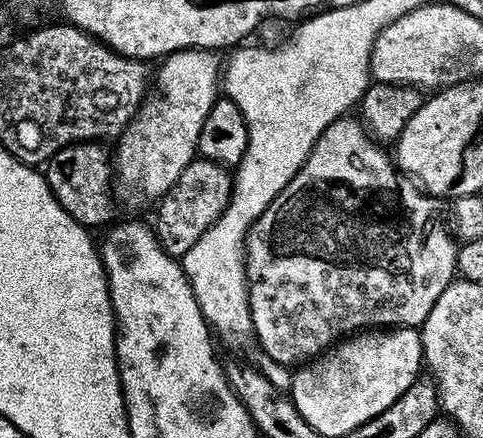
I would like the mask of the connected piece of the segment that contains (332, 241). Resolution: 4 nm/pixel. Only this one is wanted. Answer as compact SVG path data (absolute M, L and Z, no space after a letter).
M345 115L334 123L330 123L322 131L322 135L314 143L306 163L282 187L282 191L262 211L262 215L248 229L246 238L246 272L248 274L248 306L252 312L252 327L254 337L260 340L263 356L274 359L278 363L289 367L299 366L301 363L311 362L321 353L332 348L341 339L349 335L359 334L361 331L372 331L377 327L420 327L423 326L426 315L430 315L430 307L438 303L438 295L446 291L446 287L457 276L458 241L450 232L450 225L444 222L444 213L440 210L441 198L431 197L425 193L415 181L404 176L396 167L396 162L390 156L383 144L377 143L359 120Z

